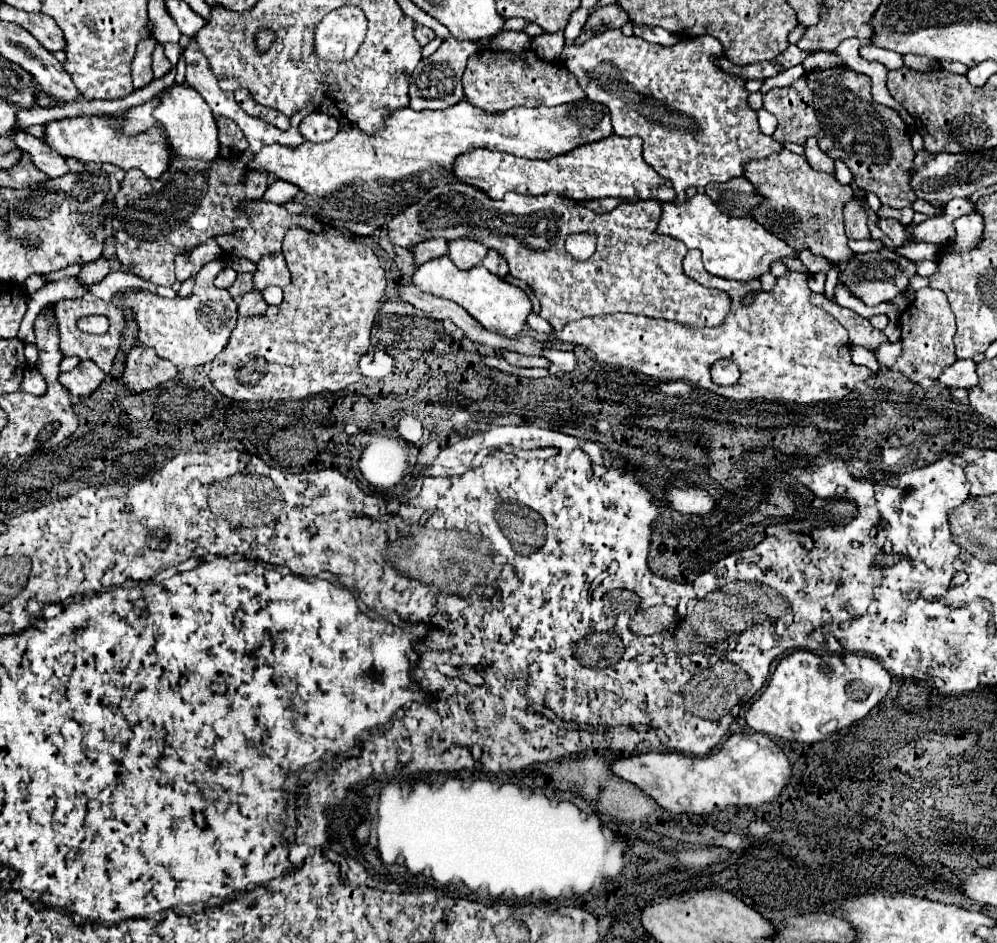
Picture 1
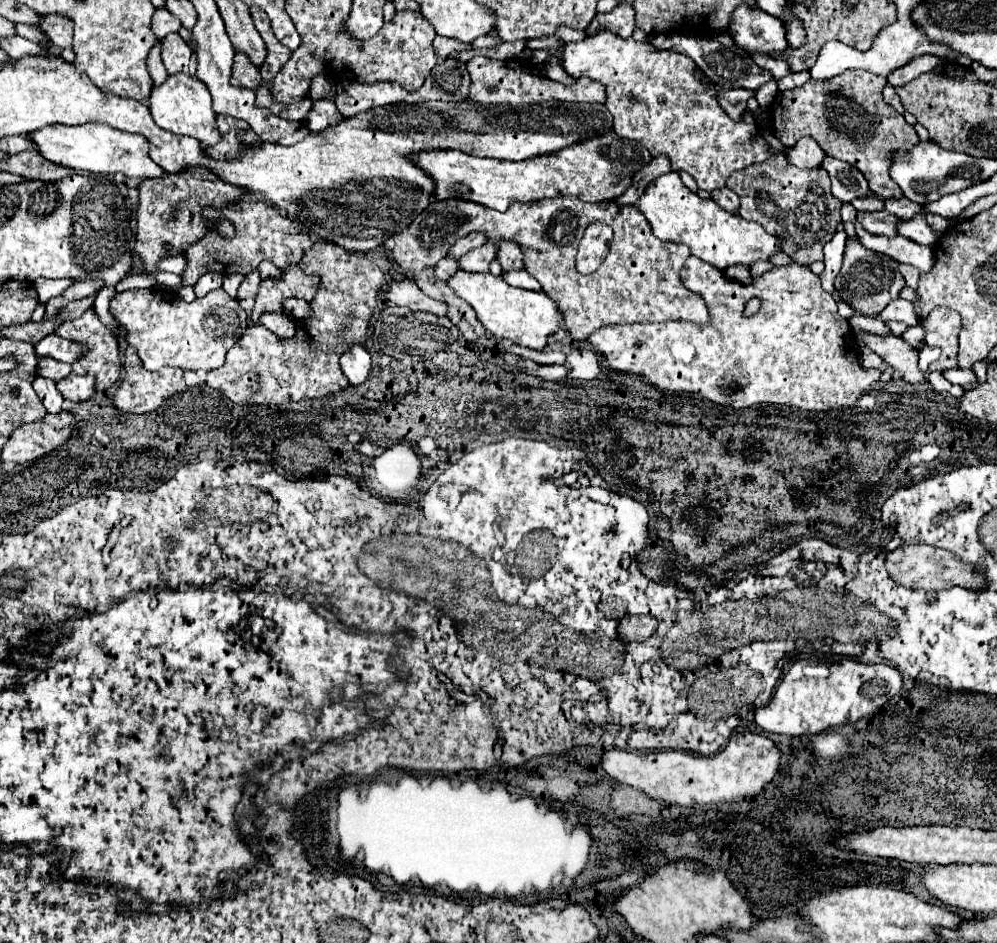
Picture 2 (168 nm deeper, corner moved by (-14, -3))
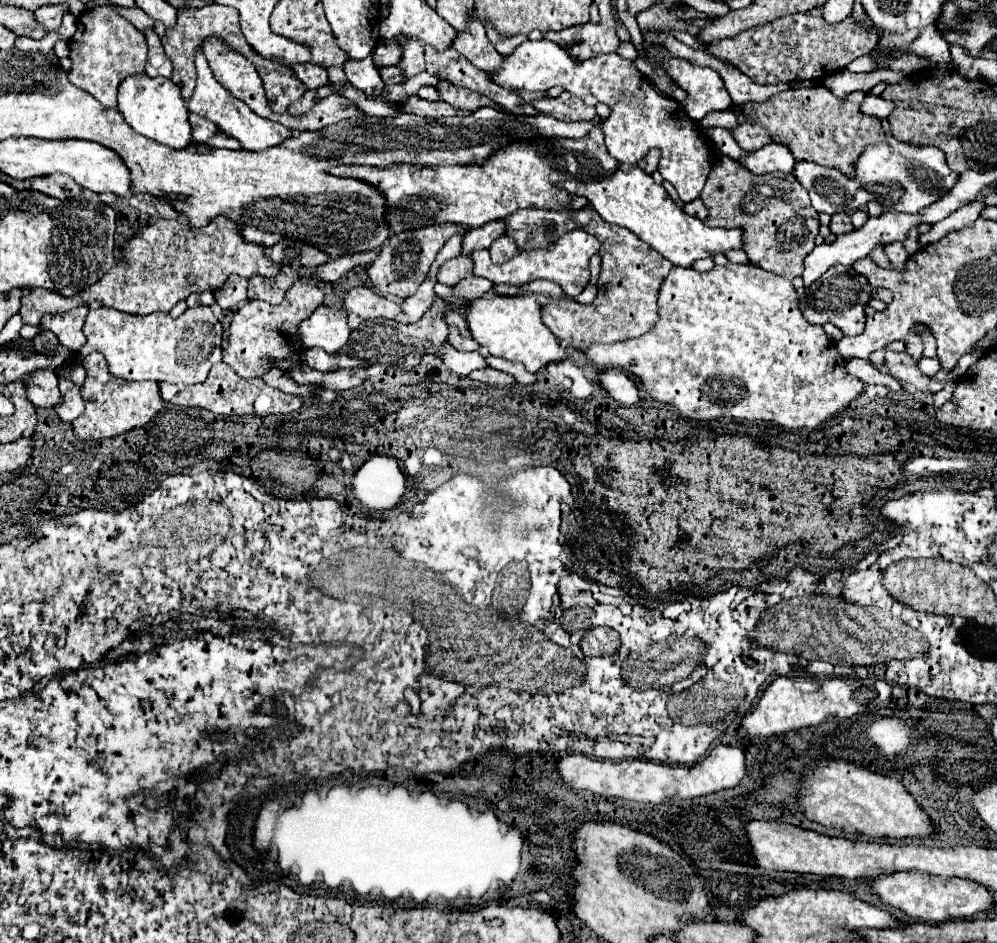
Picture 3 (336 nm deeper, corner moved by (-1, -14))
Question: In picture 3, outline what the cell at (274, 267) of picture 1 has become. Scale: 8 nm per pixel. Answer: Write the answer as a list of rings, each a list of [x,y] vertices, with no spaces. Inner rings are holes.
[[[297,280],[279,306],[265,304],[261,300],[247,300],[247,304],[233,316],[229,328],[229,346],[223,350],[223,360],[243,378],[263,376],[271,366],[263,356],[289,358],[299,348],[297,324],[311,316],[311,312],[323,304],[323,292],[315,280]],[[293,338],[293,344],[287,344]]]

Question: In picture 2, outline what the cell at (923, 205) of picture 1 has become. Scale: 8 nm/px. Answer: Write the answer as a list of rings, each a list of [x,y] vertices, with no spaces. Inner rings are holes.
[[[902,197],[902,199],[888,199],[886,201],[886,211],[896,215],[896,217],[900,217],[900,219],[912,217],[914,213],[918,213],[918,209],[922,209],[922,205],[910,201],[906,197]]]

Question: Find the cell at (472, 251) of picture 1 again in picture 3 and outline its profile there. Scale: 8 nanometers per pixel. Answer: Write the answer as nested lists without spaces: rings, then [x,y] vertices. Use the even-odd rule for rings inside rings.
[[[457,256],[439,268],[437,280],[441,284],[455,286],[463,278],[469,278],[471,274],[473,274],[473,260],[469,260],[469,256]]]

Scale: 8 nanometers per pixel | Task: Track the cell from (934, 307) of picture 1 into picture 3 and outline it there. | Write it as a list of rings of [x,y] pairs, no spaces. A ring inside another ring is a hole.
[[[909,334],[905,338],[905,346],[907,346],[907,354],[913,356],[915,360],[923,356],[923,336],[921,334]]]

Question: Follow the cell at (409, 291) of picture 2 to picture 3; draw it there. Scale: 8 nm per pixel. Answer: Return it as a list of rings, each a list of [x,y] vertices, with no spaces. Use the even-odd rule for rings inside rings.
[[[351,288],[345,294],[343,306],[345,306],[345,310],[361,316],[363,320],[369,320],[369,318],[395,320],[399,316],[405,316],[403,308],[397,302],[373,292],[371,288]]]

